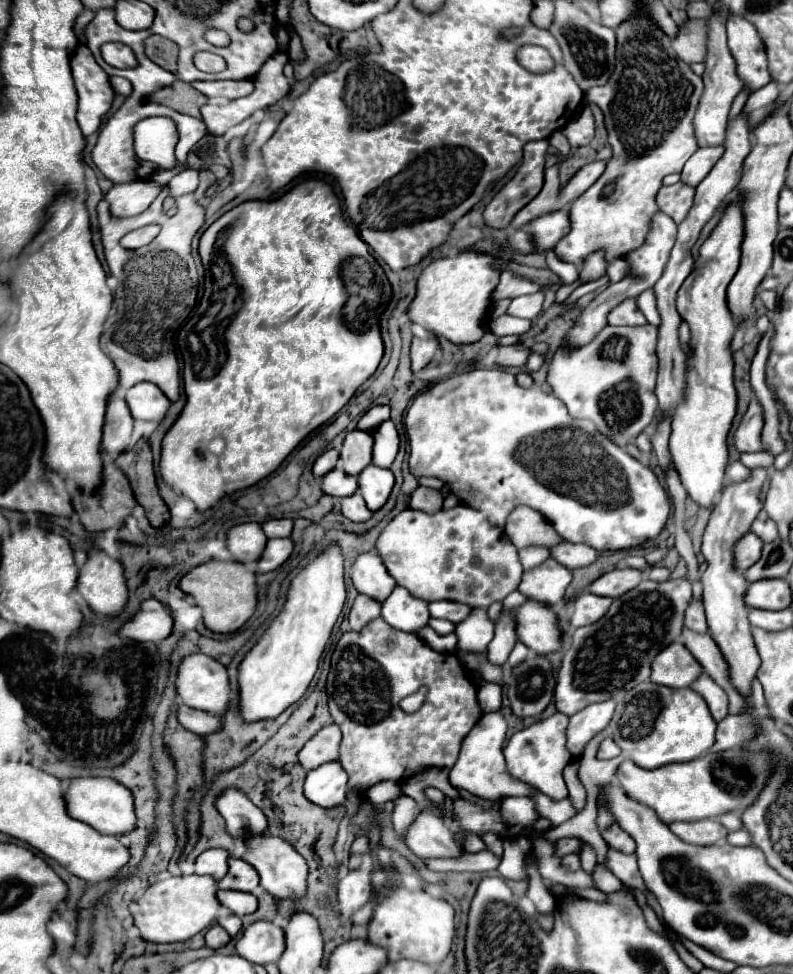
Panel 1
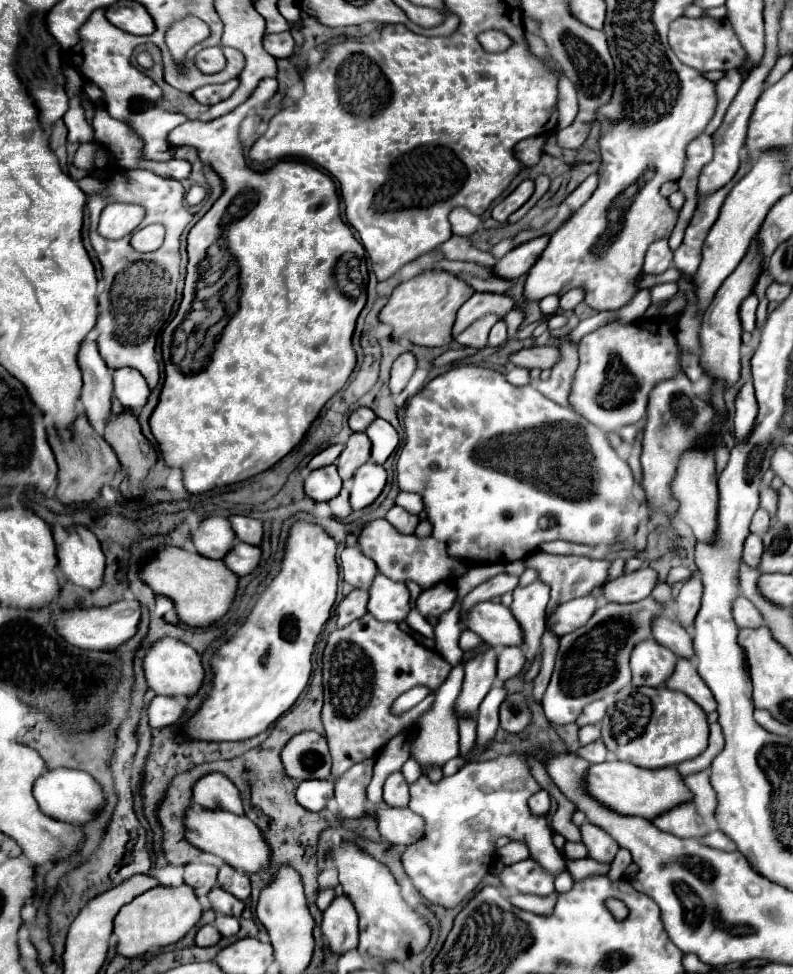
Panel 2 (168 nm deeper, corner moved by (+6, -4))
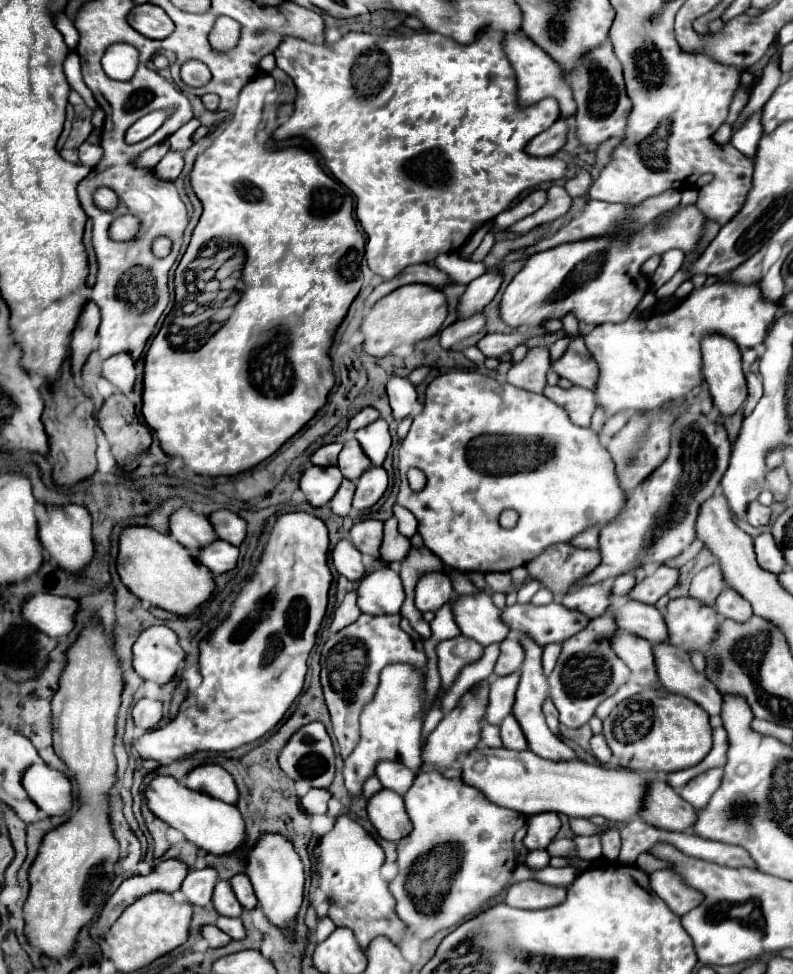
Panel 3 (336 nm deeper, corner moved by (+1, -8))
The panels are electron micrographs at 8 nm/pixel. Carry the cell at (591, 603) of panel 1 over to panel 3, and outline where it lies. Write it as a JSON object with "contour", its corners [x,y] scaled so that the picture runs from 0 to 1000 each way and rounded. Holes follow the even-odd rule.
{"contour":[[[705,618],[690,622],[649,620],[634,626],[634,639],[652,649],[667,651],[680,663],[710,659],[743,641],[743,632],[730,626],[718,626]]]}

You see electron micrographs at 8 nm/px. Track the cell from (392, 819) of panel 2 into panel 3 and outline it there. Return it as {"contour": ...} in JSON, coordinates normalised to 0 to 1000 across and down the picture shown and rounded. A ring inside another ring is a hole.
{"contour":[[[480,811],[478,815],[473,815],[465,821],[463,834],[465,834],[465,842],[475,850],[478,858],[485,862],[501,864],[521,852],[521,846],[511,832],[508,819],[491,811]]]}

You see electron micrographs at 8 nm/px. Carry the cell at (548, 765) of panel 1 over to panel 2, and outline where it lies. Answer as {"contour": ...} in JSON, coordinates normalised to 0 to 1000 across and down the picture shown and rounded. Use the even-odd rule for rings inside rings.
{"contour":[[[656,774],[628,776],[615,782],[590,782],[580,793],[573,797],[560,797],[552,803],[545,803],[540,797],[530,797],[517,807],[517,825],[515,830],[535,840],[535,860],[530,864],[515,869],[504,883],[509,895],[520,903],[522,912],[535,920],[537,926],[557,930],[557,932],[575,932],[590,918],[595,918],[608,901],[615,897],[620,887],[628,883],[625,879],[625,862],[633,858],[646,863],[661,864],[667,873],[668,880],[681,886],[683,891],[696,895],[699,899],[714,893],[709,877],[701,873],[696,864],[696,852],[690,840],[673,838],[666,830],[666,819],[678,813],[681,807],[668,795],[668,786]]]}

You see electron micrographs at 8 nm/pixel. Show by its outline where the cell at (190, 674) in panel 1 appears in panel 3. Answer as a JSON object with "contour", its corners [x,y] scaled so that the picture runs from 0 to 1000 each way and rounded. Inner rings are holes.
{"contour":[[[211,643],[185,645],[168,661],[170,690],[188,700],[208,704],[223,692],[236,671],[223,659],[223,651]]]}

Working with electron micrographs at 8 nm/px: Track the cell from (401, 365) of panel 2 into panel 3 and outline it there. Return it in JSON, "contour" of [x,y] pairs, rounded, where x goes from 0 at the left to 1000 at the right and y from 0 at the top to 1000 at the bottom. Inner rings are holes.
{"contour":[[[493,386],[488,392],[488,405],[496,419],[496,427],[501,433],[506,433],[511,427],[521,423],[521,415],[526,413],[523,396],[511,386]]]}

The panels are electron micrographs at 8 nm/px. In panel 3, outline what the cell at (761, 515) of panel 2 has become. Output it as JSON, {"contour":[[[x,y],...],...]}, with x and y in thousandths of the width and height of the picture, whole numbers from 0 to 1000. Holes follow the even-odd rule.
{"contour":[[[950,515],[942,524],[942,536],[947,540],[962,540],[970,538],[972,534],[972,522],[970,520],[960,520],[957,515]]]}

